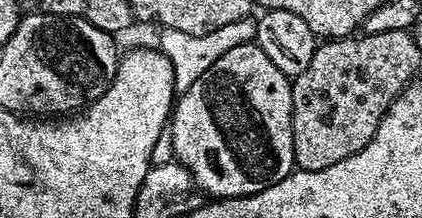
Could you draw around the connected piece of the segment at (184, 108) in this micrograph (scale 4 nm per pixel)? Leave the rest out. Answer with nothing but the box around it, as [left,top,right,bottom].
[168,42,295,200]

